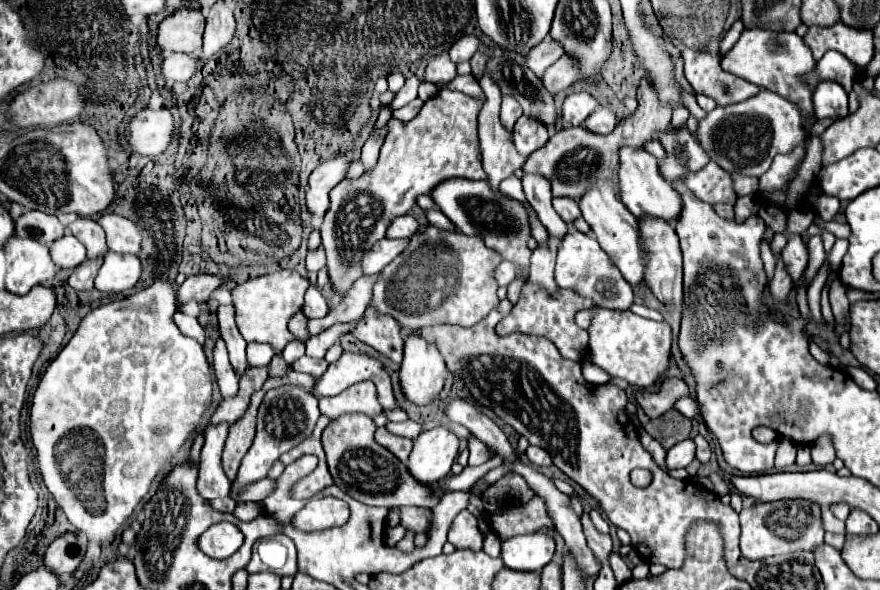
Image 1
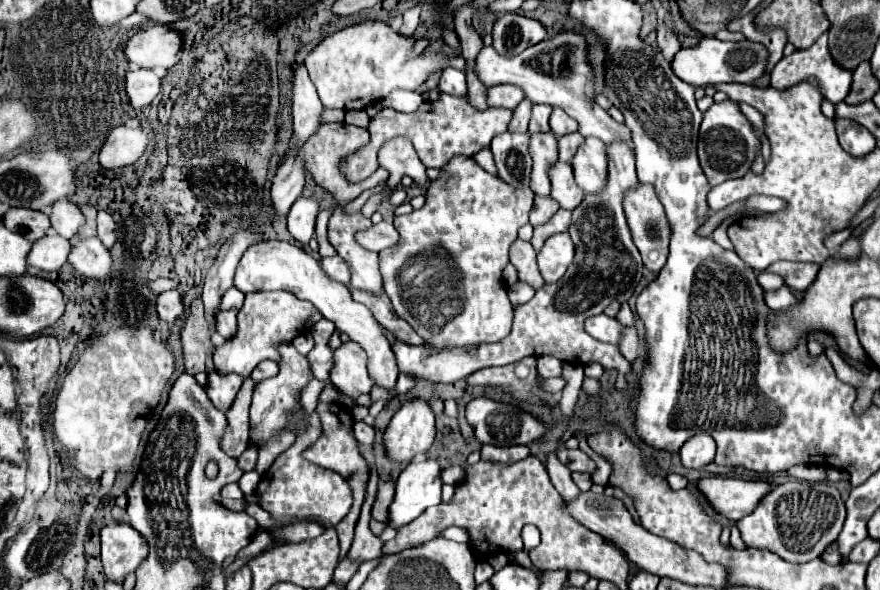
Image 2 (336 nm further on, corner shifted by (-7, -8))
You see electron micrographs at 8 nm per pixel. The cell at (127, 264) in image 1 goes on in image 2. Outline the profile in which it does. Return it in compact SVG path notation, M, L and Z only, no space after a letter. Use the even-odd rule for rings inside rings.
M75 238L71 240L69 262L77 272L87 278L105 278L111 270L111 254L103 248L99 238Z

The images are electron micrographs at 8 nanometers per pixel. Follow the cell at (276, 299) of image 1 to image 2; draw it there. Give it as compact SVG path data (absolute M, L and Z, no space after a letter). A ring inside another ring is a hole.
M251 292L245 294L245 302L237 314L237 332L227 338L221 346L213 350L213 362L219 372L235 372L241 376L249 376L253 368L263 360L279 362L275 346L281 340L293 340L301 332L307 332L315 322L319 322L323 314L303 300L291 296L291 292Z

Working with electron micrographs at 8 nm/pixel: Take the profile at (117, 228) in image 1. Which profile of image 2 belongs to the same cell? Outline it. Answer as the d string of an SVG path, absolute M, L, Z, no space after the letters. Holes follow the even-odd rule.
M99 210L97 212L97 236L105 248L111 248L115 244L115 240L117 240L115 230L117 230L117 226L115 226L111 214L107 214L105 210Z

